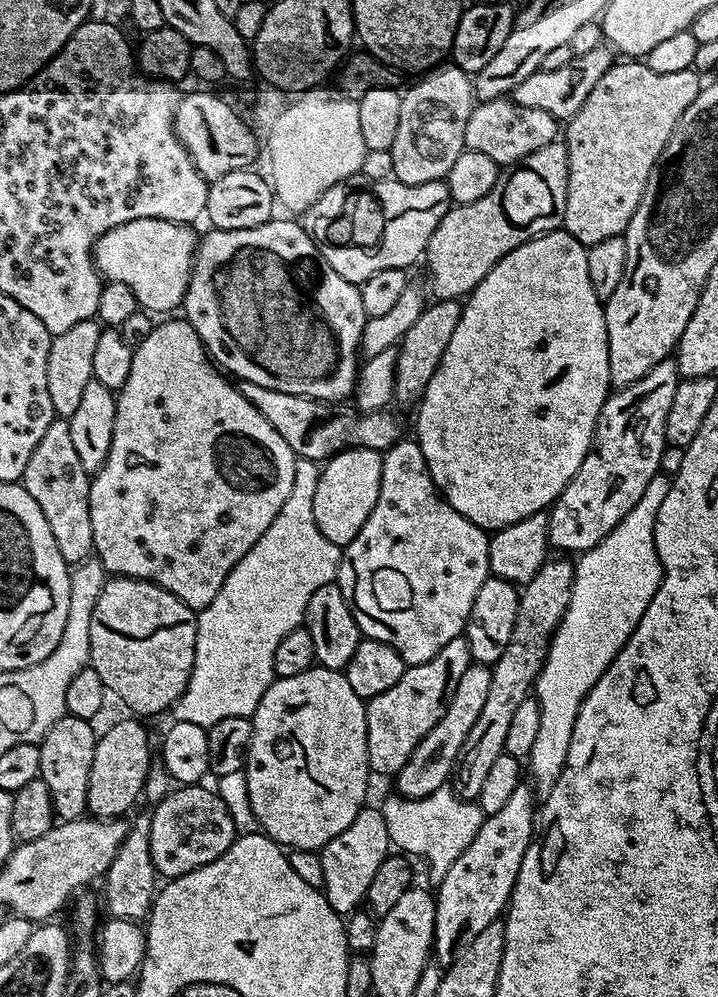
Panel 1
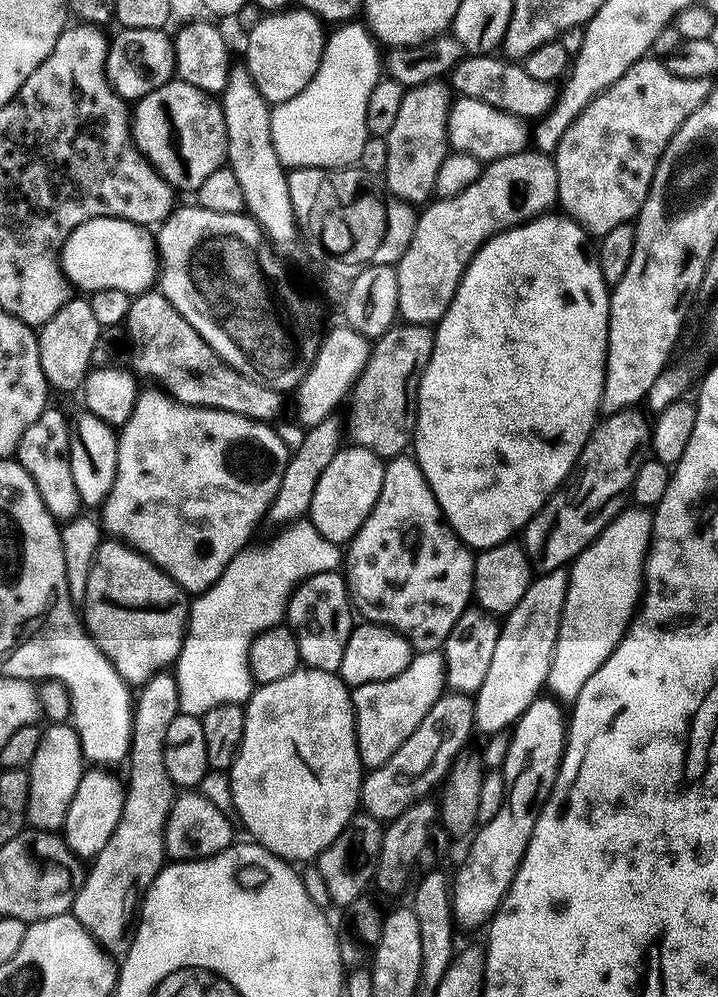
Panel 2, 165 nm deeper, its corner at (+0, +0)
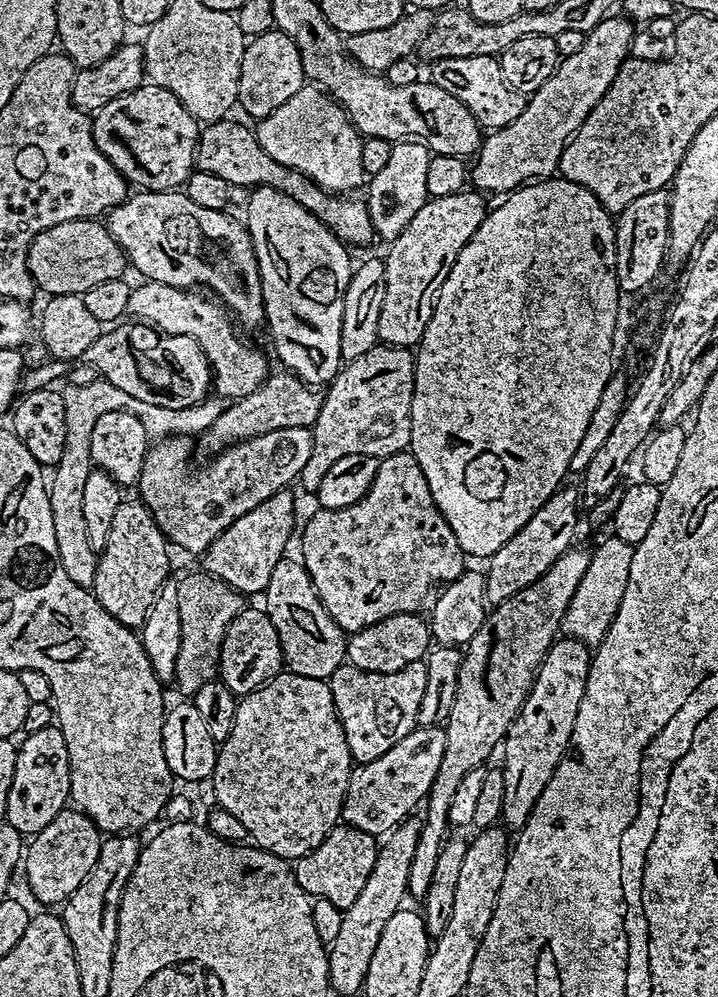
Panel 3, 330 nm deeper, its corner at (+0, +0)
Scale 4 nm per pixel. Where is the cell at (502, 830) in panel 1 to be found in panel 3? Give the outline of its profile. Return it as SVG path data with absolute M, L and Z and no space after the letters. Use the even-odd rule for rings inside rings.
M560 638L548 649L544 661L536 670L532 688L502 744L502 771L506 782L502 820L509 829L519 830L524 827L542 790L546 790L553 772L569 751L574 718L578 718L589 663L589 645L583 644L581 640Z

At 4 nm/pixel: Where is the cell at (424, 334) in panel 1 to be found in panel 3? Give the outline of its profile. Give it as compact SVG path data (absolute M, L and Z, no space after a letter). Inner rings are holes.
M376 343L362 358L347 361L327 385L324 392L322 410L318 410L318 418L312 425L312 453L310 462L302 466L298 480L304 483L308 494L322 486L322 478L338 458L346 458L350 454L366 454L383 458L396 456L405 451L412 442L412 395L414 394L414 378L416 377L416 357L412 348L399 348L393 344Z

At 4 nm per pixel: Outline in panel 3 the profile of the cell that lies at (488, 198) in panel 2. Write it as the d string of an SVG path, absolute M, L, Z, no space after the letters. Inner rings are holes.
M465 190L458 194L450 194L446 198L433 196L429 198L410 218L410 226L398 234L396 240L391 241L392 248L384 260L384 269L386 270L386 298L382 298L382 314L378 314L378 334L380 335L379 343L393 344L399 348L412 348L419 345L421 338L424 336L426 326L434 314L434 306L438 294L442 290L442 282L446 282L446 274L458 262L458 254L462 254L462 246L474 238L474 230L482 226L484 217L488 215L489 205L484 205L485 197L476 190Z

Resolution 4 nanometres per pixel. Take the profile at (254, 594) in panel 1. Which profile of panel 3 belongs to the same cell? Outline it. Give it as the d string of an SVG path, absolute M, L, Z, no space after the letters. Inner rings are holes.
M199 574L179 581L178 611L182 613L182 646L178 650L175 687L180 687L181 697L191 698L207 680L217 675L220 647L224 632L242 607L241 593L224 584L216 576Z

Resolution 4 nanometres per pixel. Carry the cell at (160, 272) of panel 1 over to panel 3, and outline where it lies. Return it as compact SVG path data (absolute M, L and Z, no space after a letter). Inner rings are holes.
M95 219L62 222L34 238L28 251L28 265L41 293L53 296L75 296L98 286L98 282L119 280L125 275L126 257L120 243Z

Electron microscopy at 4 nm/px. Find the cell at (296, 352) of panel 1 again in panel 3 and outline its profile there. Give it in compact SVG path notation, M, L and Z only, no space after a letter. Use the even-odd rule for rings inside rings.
M140 190L107 213L106 227L123 248L127 263L131 267L133 264L145 281L157 280L185 290L205 284L221 296L219 299L237 321L248 320L252 315L260 318L264 316L263 303L255 295L248 296L248 288L260 287L258 258L247 227L228 215L227 211L206 210L206 206L190 202L180 190Z

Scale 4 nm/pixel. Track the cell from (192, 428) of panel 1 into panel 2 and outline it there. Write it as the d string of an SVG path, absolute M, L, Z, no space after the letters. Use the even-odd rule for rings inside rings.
M152 390L156 392L144 392L141 391L136 398L136 405L134 406L134 410L127 423L122 426L122 429L118 434L118 443L116 449L118 450L118 458L116 459L116 477L114 478L114 486L110 490L110 494L107 499L104 500L102 505L102 513L104 512L104 520L102 519L102 524L105 529L108 528L115 537L121 538L127 543L131 544L133 548L137 551L143 553L144 556L148 556L153 560L157 566L165 572L174 581L174 583L179 584L181 588L184 589L185 593L188 594L199 594L208 589L209 586L212 585L213 582L226 570L226 566L231 560L233 560L239 552L245 551L249 547L248 539L252 536L252 530L255 528L256 523L259 522L267 515L268 508L272 504L272 499L274 498L274 494L278 494L278 486L282 482L282 474L286 470L286 466L288 465L288 458L290 455L290 448L287 448L284 445L284 440L279 436L278 433L272 429L273 425L268 422L261 422L259 420L251 420L249 416L239 416L238 414L234 414L233 412L223 412L222 410L218 410L217 408L195 408L194 406L190 406L189 404L180 404L177 400L172 399L166 392L162 390Z

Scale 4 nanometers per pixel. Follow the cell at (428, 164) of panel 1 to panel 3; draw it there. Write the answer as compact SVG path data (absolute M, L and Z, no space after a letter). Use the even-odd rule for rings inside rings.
M415 138L393 143L386 166L371 177L366 203L372 231L379 239L381 236L385 242L396 240L398 234L410 226L410 218L414 218L414 214L418 214L430 198L426 190L426 169L430 166L432 155L427 146Z

